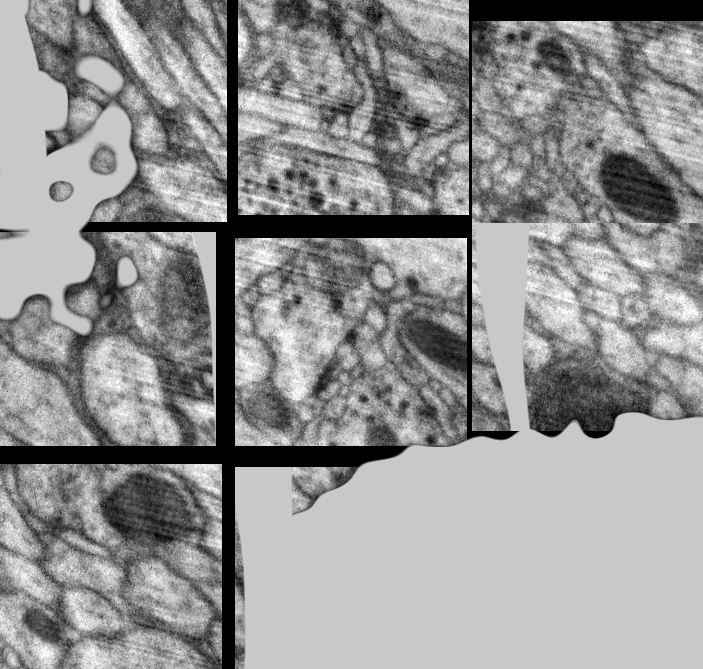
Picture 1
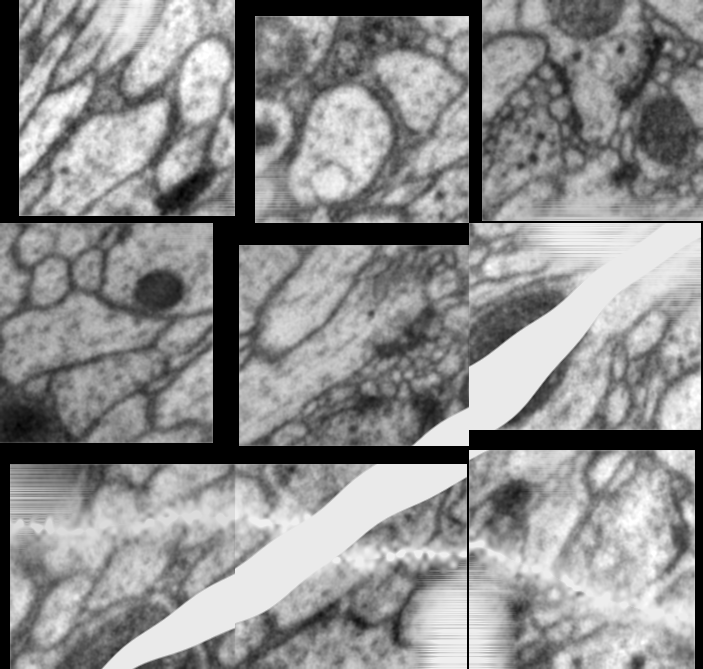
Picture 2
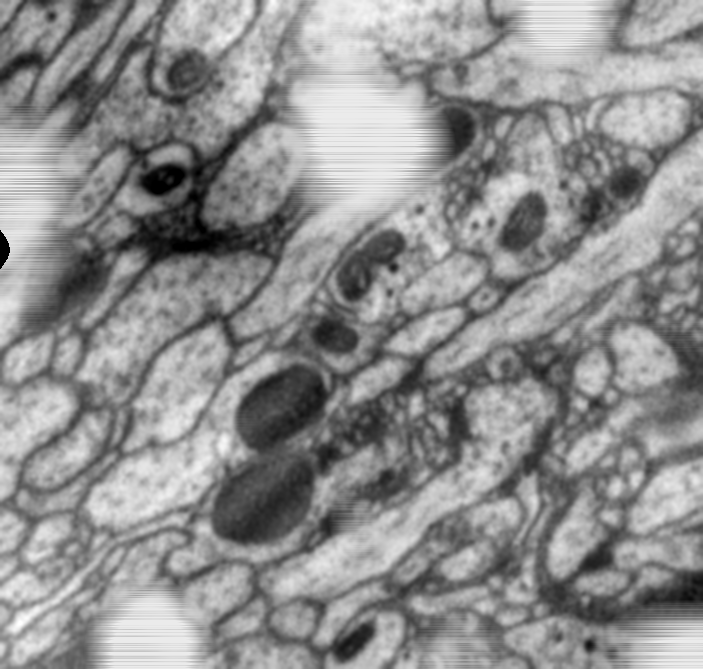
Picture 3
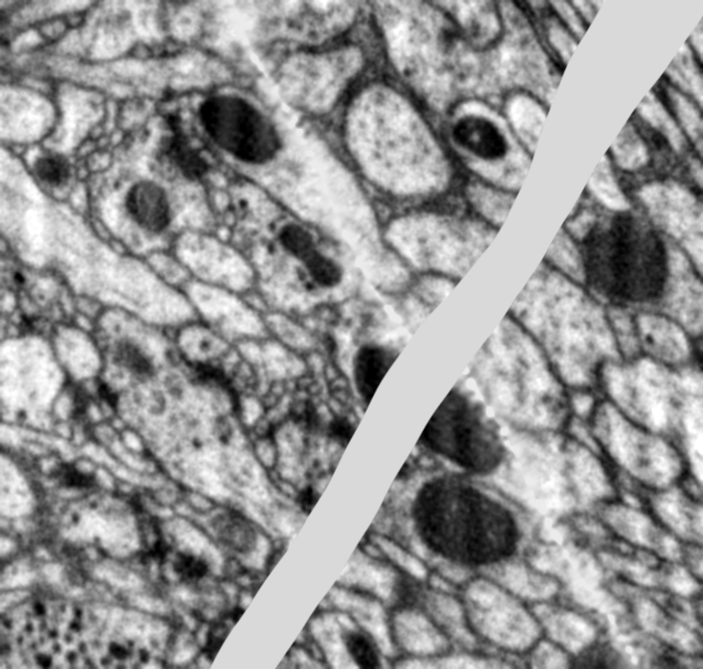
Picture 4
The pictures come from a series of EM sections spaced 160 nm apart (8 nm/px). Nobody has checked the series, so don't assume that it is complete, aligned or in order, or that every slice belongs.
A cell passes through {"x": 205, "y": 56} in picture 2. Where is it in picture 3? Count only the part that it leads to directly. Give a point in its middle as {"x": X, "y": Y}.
{"x": 89, "y": 201}

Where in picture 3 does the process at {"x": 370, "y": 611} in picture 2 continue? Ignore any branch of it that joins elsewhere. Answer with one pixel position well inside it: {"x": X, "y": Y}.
{"x": 294, "y": 621}

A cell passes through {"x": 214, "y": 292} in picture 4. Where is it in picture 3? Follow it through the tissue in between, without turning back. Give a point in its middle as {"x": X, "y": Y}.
{"x": 415, "y": 337}

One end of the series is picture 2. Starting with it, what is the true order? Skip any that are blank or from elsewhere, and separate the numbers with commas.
2, 1, 4, 3

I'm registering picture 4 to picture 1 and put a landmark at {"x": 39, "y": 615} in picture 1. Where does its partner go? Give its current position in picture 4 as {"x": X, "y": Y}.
{"x": 342, "y": 620}

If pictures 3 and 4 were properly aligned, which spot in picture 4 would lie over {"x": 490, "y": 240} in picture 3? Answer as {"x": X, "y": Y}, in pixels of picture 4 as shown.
{"x": 186, "y": 232}

